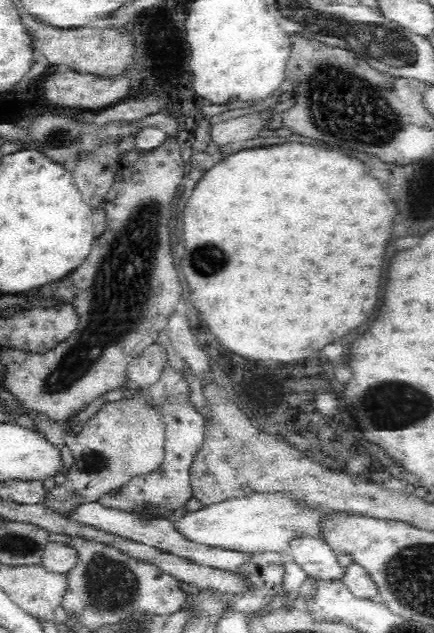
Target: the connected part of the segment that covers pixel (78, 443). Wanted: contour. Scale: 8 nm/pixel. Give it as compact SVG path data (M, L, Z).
M122 401L104 403L98 413L84 424L80 433L68 439L66 445L72 452L74 463L65 474L66 482L46 491L46 497L43 499L44 507L64 520L72 519L78 507L94 503L105 493L123 487L133 476L144 476L154 468L158 468L164 455L164 439L164 425L153 411L146 411L139 403Z

